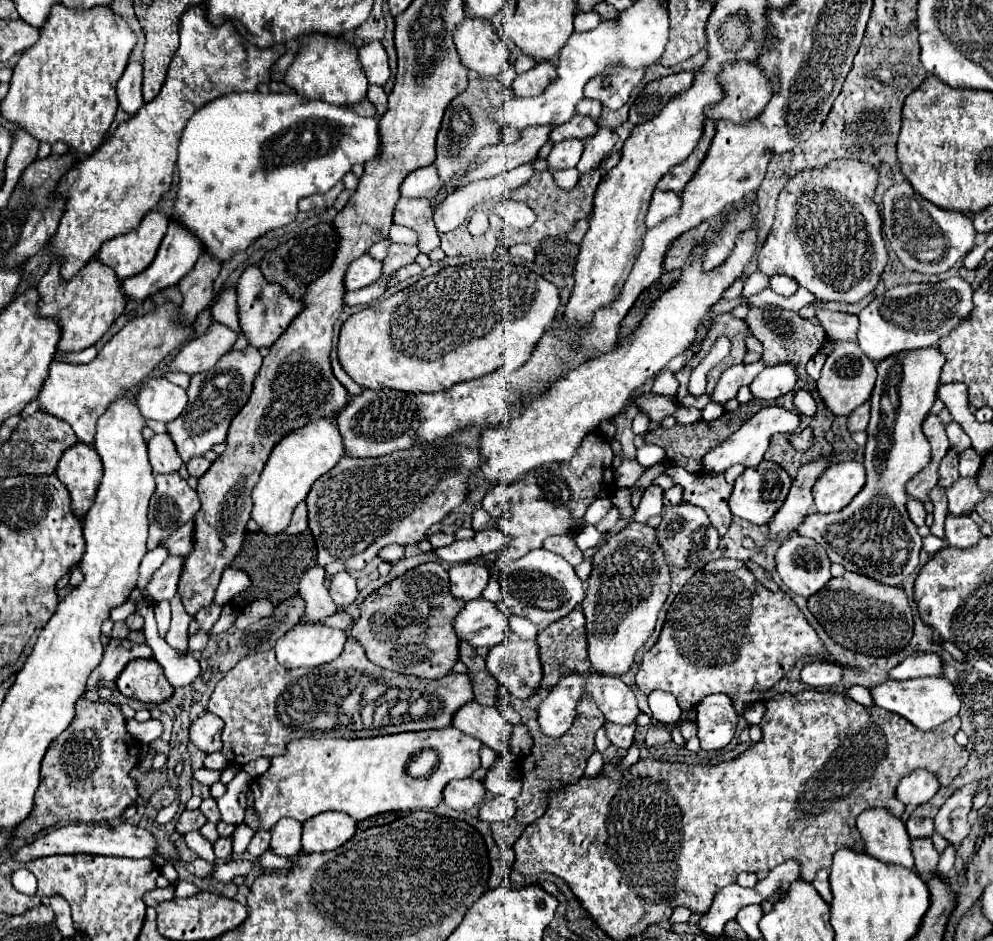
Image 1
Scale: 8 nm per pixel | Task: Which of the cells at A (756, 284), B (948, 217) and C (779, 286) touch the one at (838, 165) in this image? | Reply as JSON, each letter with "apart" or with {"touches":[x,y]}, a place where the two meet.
{"A":{"touches":[763,273]},"B":{"touches":[882,229]},"C":{"touches":[787,276]}}

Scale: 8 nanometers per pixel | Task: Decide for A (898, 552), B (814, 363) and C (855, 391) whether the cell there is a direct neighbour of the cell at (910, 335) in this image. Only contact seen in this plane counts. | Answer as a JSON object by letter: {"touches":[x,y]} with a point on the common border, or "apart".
{"A":{"touches":[907,350]},"B":"apart","C":{"touches":[864,352]}}

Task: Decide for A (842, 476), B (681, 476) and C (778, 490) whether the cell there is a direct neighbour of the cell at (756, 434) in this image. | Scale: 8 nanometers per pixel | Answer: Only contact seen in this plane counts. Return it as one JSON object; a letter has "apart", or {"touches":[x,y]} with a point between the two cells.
{"A":"apart","B":{"touches":[712,476]},"C":{"touches":[754,466]}}

